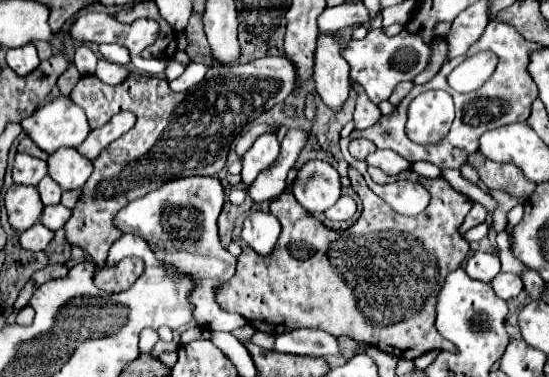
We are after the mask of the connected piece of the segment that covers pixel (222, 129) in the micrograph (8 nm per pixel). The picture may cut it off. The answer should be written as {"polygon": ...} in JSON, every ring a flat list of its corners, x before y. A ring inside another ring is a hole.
{"polygon":[[263,56,247,64,209,66,205,78,181,94,173,92,167,80,139,72,133,72,121,86,107,86,97,76,83,76,77,82,71,100,85,110,91,128,103,126,121,110,131,110,137,116,133,130,115,140,115,144,109,144,93,160,93,174,85,182,83,194,65,224,65,240,71,246,79,246,95,262,94,283,101,290,119,292,119,282,121,288,129,288,139,276,133,274,131,280,123,280,119,270,105,266,109,246,121,236,121,232,113,228,115,214,131,200,157,190,169,180,215,176,225,168,229,146,239,134,239,128,245,128,275,104,285,102,293,88,293,64,285,56]]}

